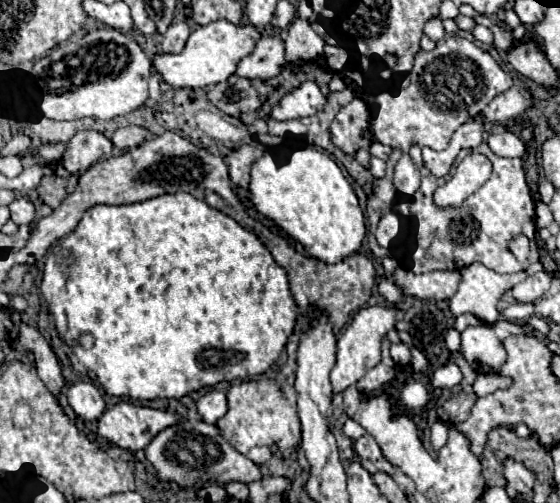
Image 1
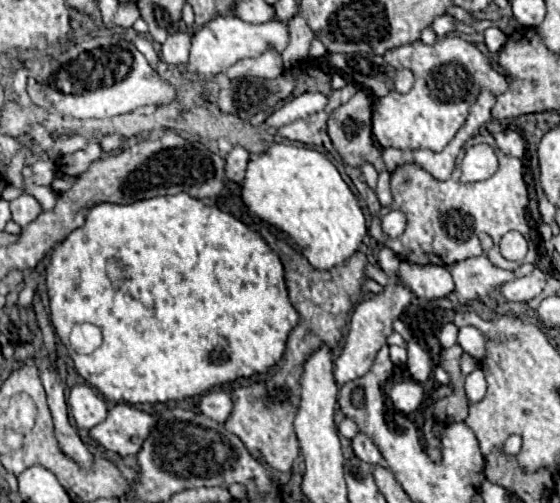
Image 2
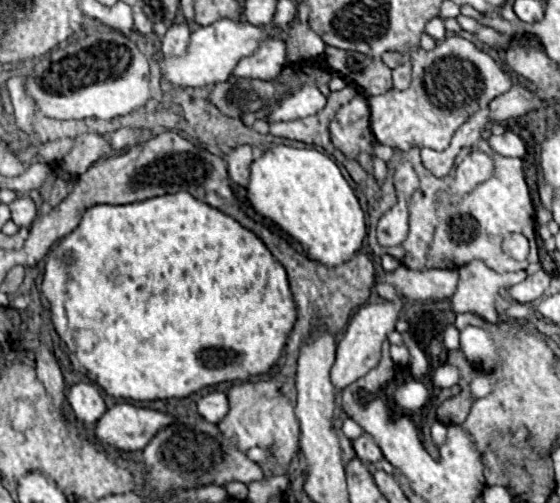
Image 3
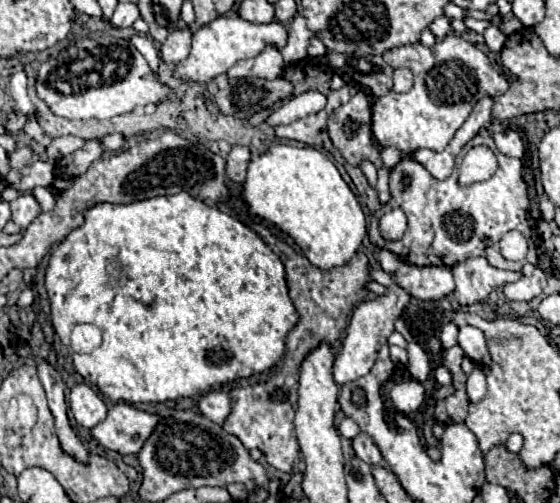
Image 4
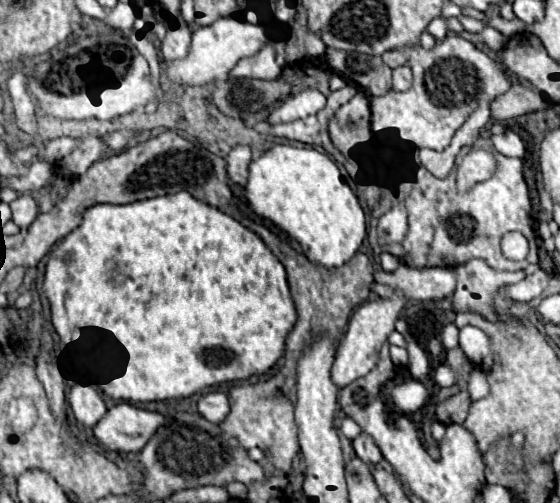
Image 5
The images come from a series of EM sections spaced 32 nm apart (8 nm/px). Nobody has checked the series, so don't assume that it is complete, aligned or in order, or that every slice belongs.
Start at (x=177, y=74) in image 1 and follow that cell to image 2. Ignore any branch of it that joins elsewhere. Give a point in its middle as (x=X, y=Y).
(x=225, y=41)

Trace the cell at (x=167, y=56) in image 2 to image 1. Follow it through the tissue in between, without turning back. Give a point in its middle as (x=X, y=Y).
(x=175, y=41)

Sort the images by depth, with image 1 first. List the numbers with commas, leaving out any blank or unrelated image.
1, 3, 5, 4, 2

